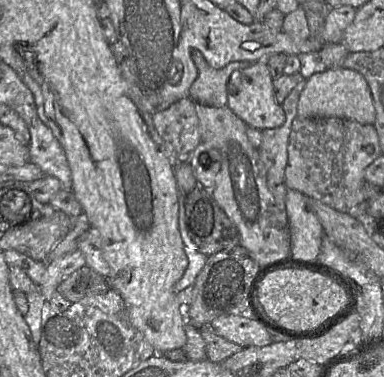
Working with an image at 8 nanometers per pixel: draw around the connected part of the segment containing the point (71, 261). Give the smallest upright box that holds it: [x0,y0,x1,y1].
[39,249,86,301]

